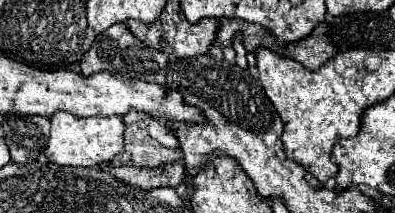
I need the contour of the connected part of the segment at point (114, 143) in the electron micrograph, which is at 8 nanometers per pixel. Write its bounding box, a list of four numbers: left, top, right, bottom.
[47,112,123,166]

